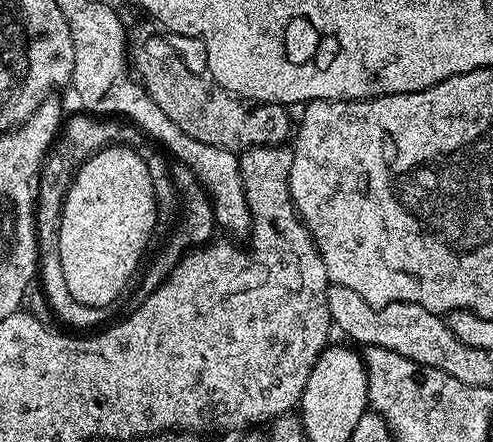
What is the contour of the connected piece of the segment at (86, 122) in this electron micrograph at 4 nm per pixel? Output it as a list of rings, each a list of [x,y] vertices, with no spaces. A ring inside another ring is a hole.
[[[77,111],[74,117],[64,118],[61,132],[50,150],[45,155],[41,172],[35,182],[35,224],[37,227],[37,256],[39,258],[39,285],[49,300],[49,305],[69,325],[97,325],[110,320],[110,310],[106,307],[91,307],[79,303],[67,291],[67,279],[63,279],[63,263],[59,263],[59,227],[65,206],[65,196],[73,182],[73,176],[81,168],[82,163],[94,153],[108,145],[109,138],[117,136],[133,138],[129,129],[116,128],[109,119],[90,115],[85,111]],[[100,321],[105,321],[101,322]]]

